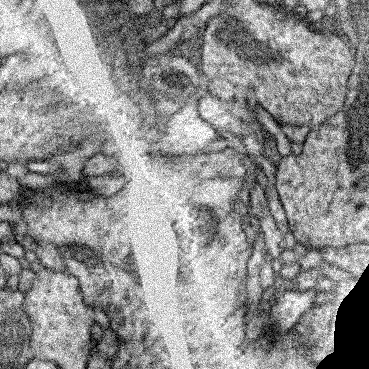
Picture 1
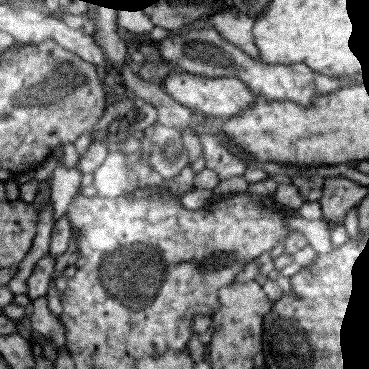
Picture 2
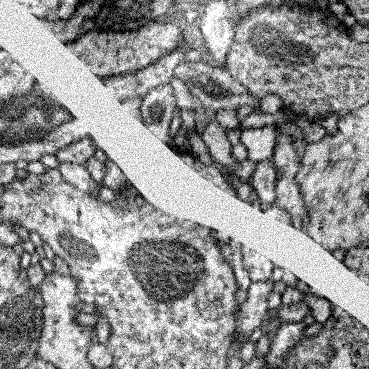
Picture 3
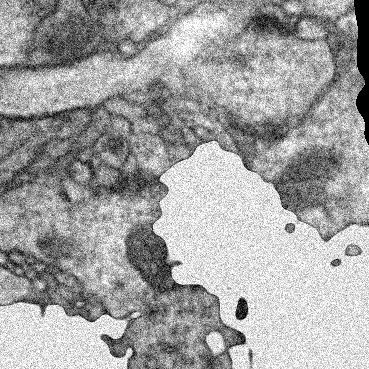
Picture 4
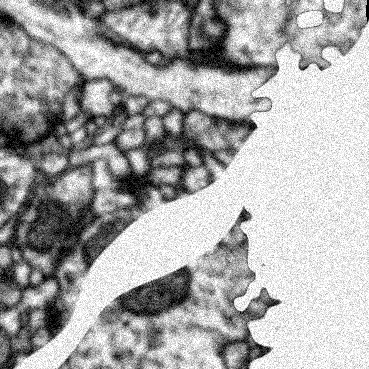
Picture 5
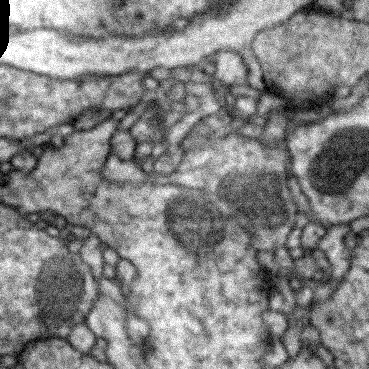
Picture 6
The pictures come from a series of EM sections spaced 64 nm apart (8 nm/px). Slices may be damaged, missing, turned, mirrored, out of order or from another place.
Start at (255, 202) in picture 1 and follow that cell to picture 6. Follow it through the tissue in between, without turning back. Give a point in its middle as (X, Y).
(277, 123)

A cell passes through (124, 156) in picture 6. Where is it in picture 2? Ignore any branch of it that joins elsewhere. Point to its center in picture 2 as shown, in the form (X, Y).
(206, 180)

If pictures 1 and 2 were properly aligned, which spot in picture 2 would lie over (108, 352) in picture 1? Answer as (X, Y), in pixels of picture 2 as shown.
(191, 362)

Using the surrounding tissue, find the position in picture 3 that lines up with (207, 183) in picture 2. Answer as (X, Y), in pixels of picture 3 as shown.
(95, 173)

